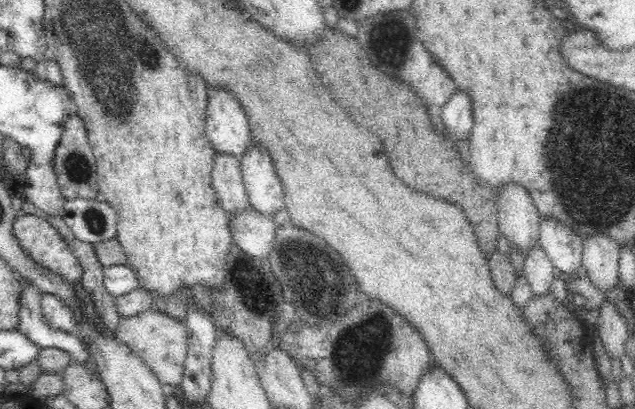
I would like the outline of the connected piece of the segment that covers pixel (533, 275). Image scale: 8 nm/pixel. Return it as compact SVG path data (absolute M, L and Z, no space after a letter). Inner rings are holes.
M540 242L530 247L524 262L523 273L532 288L534 298L544 296L551 291L552 281L557 271L548 255L544 253Z

